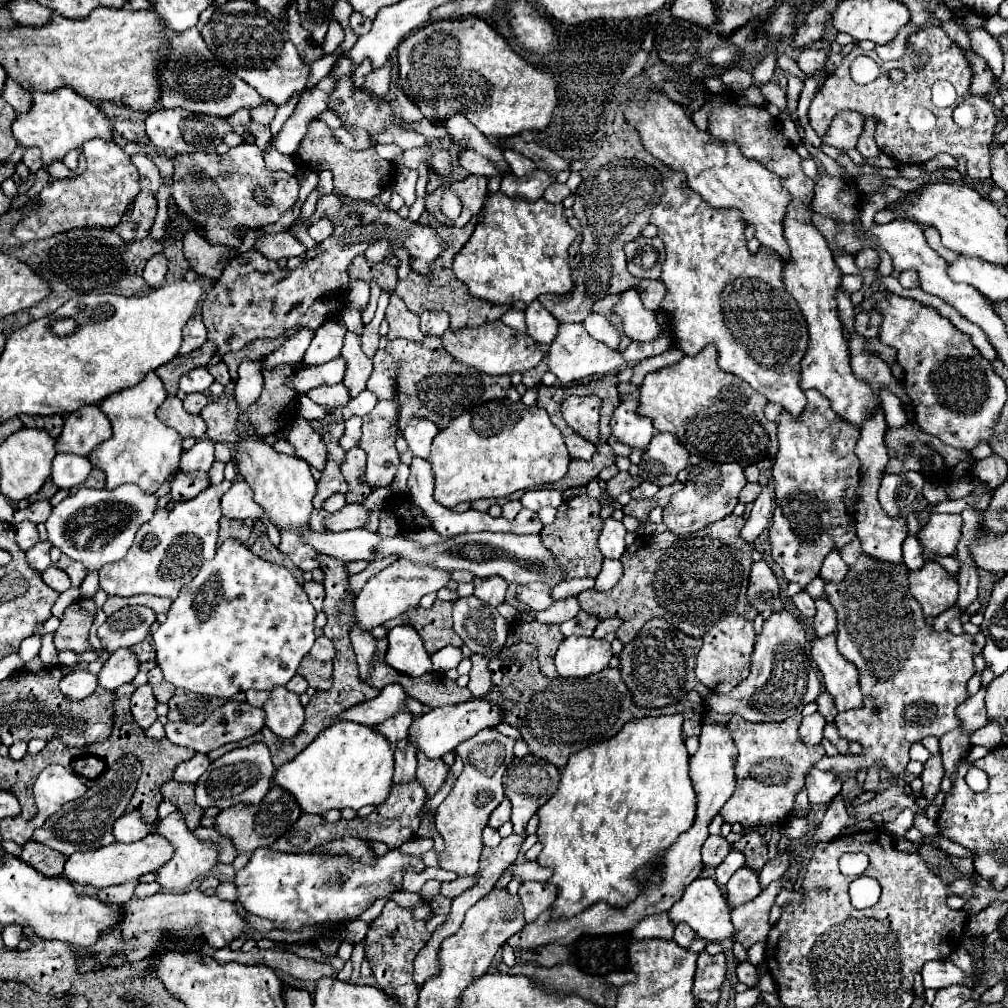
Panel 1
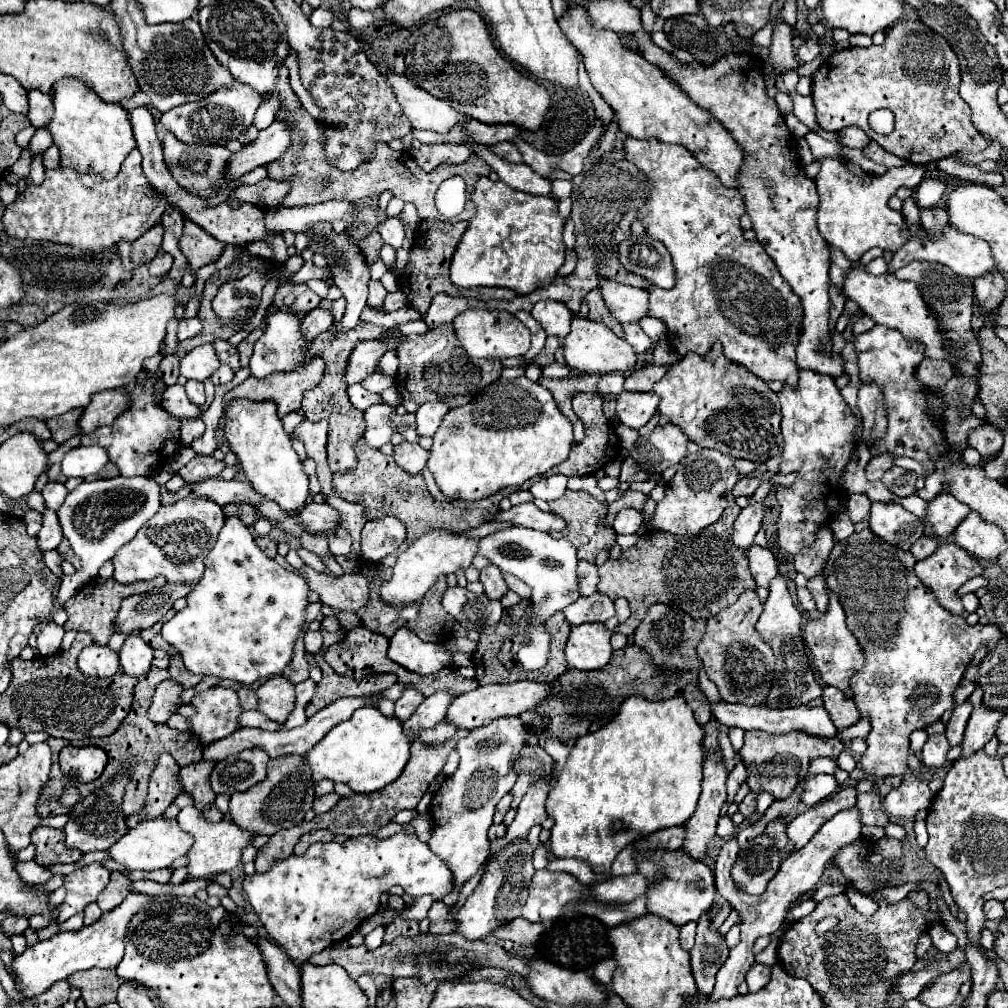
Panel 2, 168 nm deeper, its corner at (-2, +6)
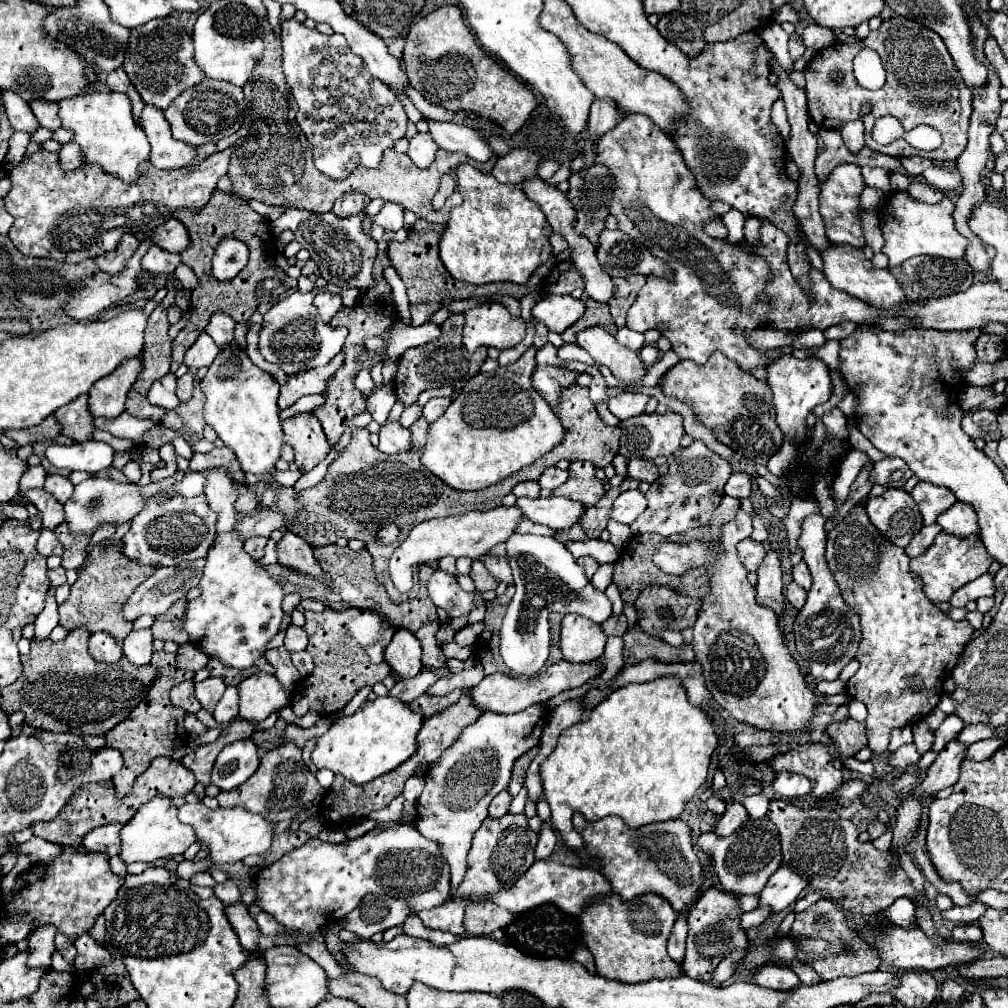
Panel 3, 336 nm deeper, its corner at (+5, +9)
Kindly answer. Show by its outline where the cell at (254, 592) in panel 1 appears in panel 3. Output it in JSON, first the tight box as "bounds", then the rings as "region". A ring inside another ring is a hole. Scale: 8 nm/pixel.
{"bounds":[179,470,285,670],"region":[[[211,470],[207,474],[205,496],[211,510],[219,516],[215,526],[217,536],[207,552],[207,564],[199,584],[201,594],[187,602],[187,612],[179,628],[189,634],[189,642],[197,644],[205,656],[217,658],[229,668],[247,670],[263,658],[267,644],[281,630],[285,590],[269,576],[259,560],[245,552],[243,538],[235,530],[237,510],[233,504],[237,500],[237,490],[225,470]]]}

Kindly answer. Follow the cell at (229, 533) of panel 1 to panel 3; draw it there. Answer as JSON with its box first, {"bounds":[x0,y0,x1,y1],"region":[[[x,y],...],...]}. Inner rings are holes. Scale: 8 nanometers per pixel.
{"bounds":[235,490,259,514],"region":[[[241,490],[241,492],[239,492],[239,498],[237,498],[237,502],[235,502],[235,508],[237,508],[237,512],[241,512],[241,514],[249,514],[249,512],[253,512],[253,510],[257,508],[257,504],[259,504],[259,498],[257,498],[255,492]]]}

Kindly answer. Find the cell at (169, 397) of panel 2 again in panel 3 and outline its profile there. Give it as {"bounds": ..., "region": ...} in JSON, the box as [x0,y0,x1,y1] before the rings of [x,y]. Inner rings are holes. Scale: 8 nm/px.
{"bounds":[147,374,181,410],"region":[[[167,374],[161,380],[157,380],[147,394],[149,402],[155,406],[161,406],[161,408],[167,408],[167,410],[175,410],[177,404],[181,402],[175,394],[175,384],[177,384],[175,374]]]}

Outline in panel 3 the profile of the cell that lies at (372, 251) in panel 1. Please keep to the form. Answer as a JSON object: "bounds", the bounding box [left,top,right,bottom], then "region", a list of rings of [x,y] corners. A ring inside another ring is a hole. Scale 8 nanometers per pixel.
{"bounds":[373,202,403,232],"region":[[[387,202],[377,216],[373,216],[373,222],[381,226],[383,230],[397,232],[403,228],[403,208],[395,202]]]}

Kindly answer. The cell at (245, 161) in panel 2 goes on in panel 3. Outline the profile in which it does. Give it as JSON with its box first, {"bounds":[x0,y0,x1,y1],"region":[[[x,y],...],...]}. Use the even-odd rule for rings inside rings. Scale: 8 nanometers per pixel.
{"bounds":[5,138,247,262],"region":[[[239,138],[235,146],[215,152],[207,156],[199,166],[189,168],[189,170],[157,170],[153,164],[145,162],[141,164],[141,174],[135,182],[121,182],[111,174],[105,174],[99,166],[89,166],[89,168],[77,168],[73,172],[65,172],[59,168],[57,154],[51,152],[35,152],[29,154],[19,166],[11,170],[11,190],[5,196],[5,206],[9,214],[15,218],[13,228],[9,230],[11,242],[17,246],[19,252],[27,256],[55,256],[59,260],[67,262],[81,262],[85,258],[95,258],[103,252],[115,250],[123,234],[135,234],[135,232],[147,232],[151,228],[157,228],[165,224],[167,216],[171,216],[175,210],[181,208],[193,208],[199,210],[203,208],[213,190],[217,188],[217,182],[221,176],[227,174],[229,170],[229,158],[231,154],[245,144],[247,138]]]}

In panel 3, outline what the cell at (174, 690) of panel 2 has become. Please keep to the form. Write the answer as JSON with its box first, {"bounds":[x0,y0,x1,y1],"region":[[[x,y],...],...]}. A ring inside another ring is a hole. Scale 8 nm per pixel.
{"bounds":[171,680,201,714],"region":[[[185,680],[171,690],[171,704],[191,714],[195,714],[201,708],[199,702],[193,698],[193,680]]]}

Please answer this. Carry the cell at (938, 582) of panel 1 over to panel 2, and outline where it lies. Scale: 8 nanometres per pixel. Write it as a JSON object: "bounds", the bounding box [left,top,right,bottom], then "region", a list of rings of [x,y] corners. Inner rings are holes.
{"bounds":[914,543,984,615],"region":[[[942,543],[936,551],[934,551],[934,555],[932,557],[928,557],[928,559],[922,559],[922,561],[918,561],[916,565],[914,565],[914,573],[918,575],[918,579],[926,585],[926,587],[930,587],[932,591],[934,591],[934,595],[938,597],[938,601],[940,601],[940,605],[944,607],[944,609],[948,609],[952,615],[962,615],[964,613],[964,607],[960,605],[960,599],[958,599],[958,589],[968,581],[968,579],[972,579],[972,577],[976,577],[976,575],[982,575],[984,573],[984,567],[982,567],[982,563],[976,559],[976,557],[972,557],[968,551],[964,551],[964,549],[960,549],[956,543]]]}

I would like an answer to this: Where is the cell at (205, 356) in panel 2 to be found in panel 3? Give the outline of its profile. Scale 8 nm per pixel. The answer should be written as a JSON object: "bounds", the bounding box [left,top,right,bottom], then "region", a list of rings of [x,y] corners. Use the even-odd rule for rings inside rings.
{"bounds":[183,332,219,368],"region":[[[205,332],[195,340],[195,344],[185,352],[185,360],[183,364],[187,368],[203,368],[203,366],[211,366],[211,362],[215,360],[215,356],[219,354],[217,344],[211,340],[211,336],[207,336]]]}

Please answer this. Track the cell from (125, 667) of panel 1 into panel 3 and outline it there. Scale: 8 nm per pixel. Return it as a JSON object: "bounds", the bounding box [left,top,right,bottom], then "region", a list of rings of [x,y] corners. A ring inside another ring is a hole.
{"bounds":[123,630,151,666],"region":[[[133,630],[129,636],[123,640],[123,654],[125,658],[135,664],[135,666],[145,666],[151,662],[151,630]]]}

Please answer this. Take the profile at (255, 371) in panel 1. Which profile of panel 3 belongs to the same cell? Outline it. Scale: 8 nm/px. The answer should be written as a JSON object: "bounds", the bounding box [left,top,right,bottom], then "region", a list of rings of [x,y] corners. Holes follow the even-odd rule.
{"bounds":[259,283,360,374],"region":[[[328,283],[322,288],[314,288],[313,292],[293,292],[289,298],[277,302],[263,318],[263,328],[259,332],[259,352],[267,362],[273,362],[281,366],[287,374],[311,370],[317,366],[325,366],[335,354],[341,352],[341,346],[345,342],[347,330],[345,328],[331,328],[329,324],[323,324],[313,308],[315,294],[330,292],[339,294],[343,298],[344,307],[354,306],[360,296],[356,288],[343,289],[335,284]]]}

